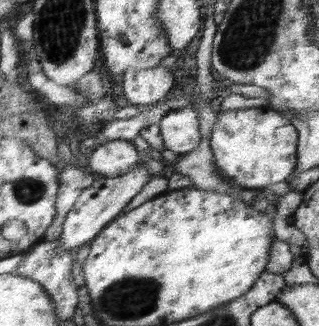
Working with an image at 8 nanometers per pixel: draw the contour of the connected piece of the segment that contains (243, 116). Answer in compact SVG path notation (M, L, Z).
M266 103L253 109L220 111L210 137L211 151L220 174L240 188L264 188L286 181L295 172L297 129L279 111Z

